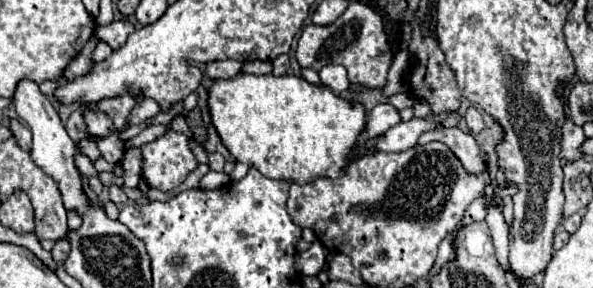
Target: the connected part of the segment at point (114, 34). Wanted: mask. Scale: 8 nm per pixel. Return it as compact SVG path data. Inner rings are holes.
M112 21L110 25L98 25L96 37L104 43L108 43L112 49L118 49L126 43L128 35L134 31L134 25L130 21Z

